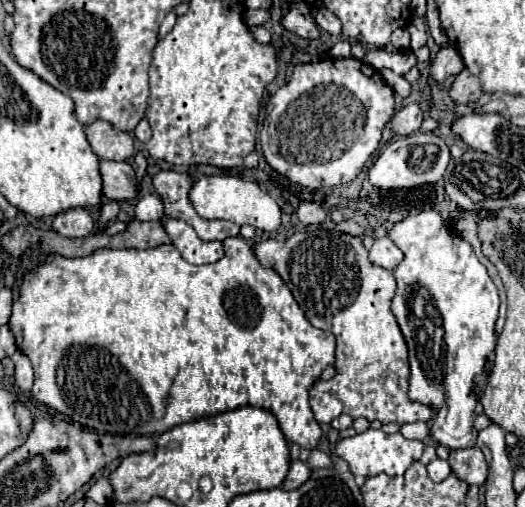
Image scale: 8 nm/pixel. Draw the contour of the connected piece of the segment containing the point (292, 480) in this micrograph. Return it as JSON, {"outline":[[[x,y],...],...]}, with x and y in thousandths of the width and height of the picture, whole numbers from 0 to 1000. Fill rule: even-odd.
{"outline":[[[558,907],[550,915],[550,931],[539,947],[539,966],[562,966],[566,959],[573,959],[581,951],[581,943],[589,943],[589,923],[573,911],[573,907]]]}

